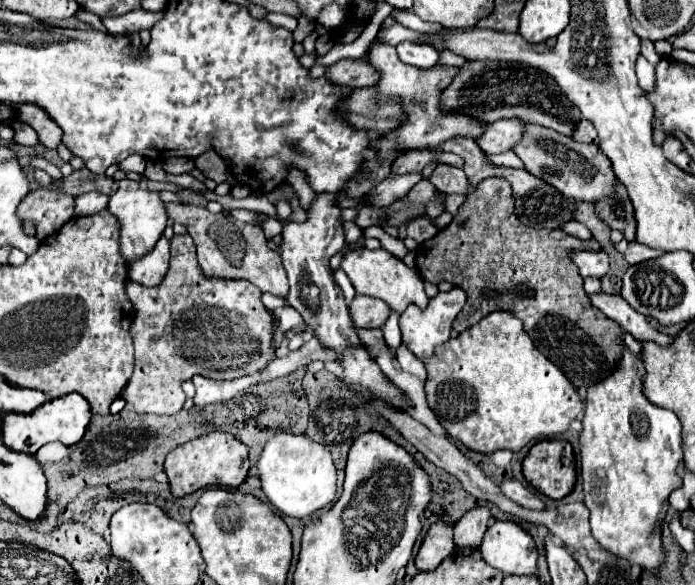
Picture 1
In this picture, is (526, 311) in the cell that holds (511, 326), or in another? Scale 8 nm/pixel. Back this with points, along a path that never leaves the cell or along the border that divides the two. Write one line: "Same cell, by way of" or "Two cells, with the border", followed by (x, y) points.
Two cells, with the border (472, 327), (491, 313), (497, 311), (513, 313), (515, 317), (522, 321), (525, 333), (529, 335), (538, 352), (541, 353)

